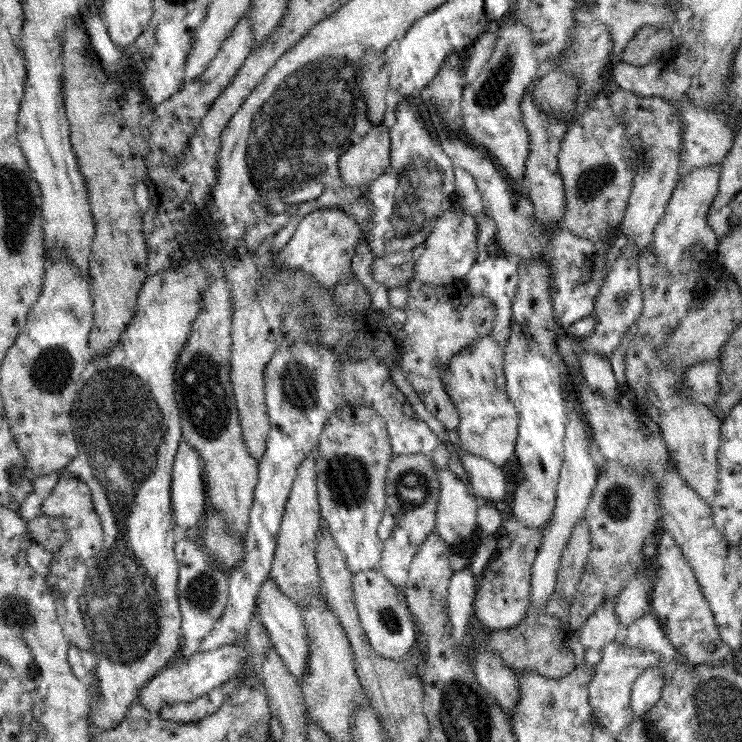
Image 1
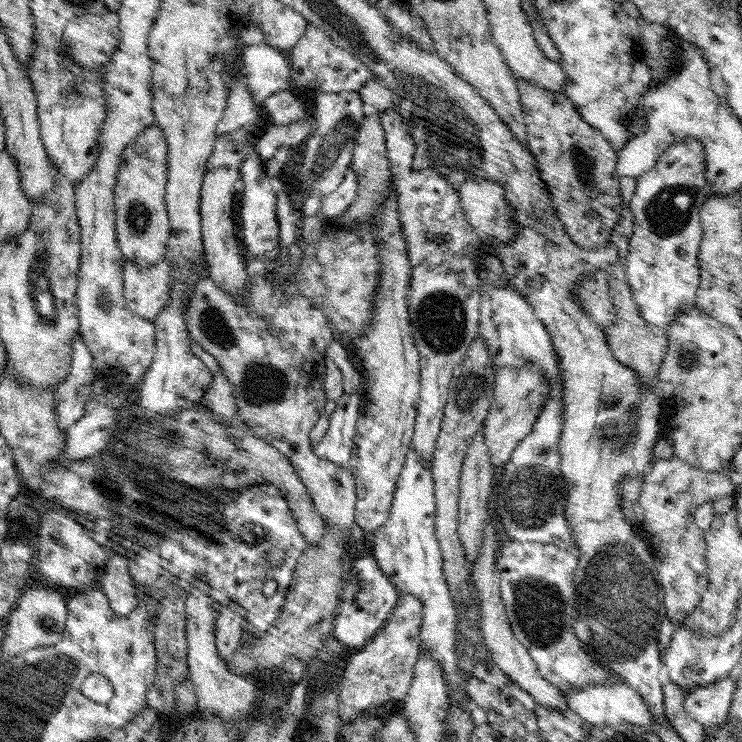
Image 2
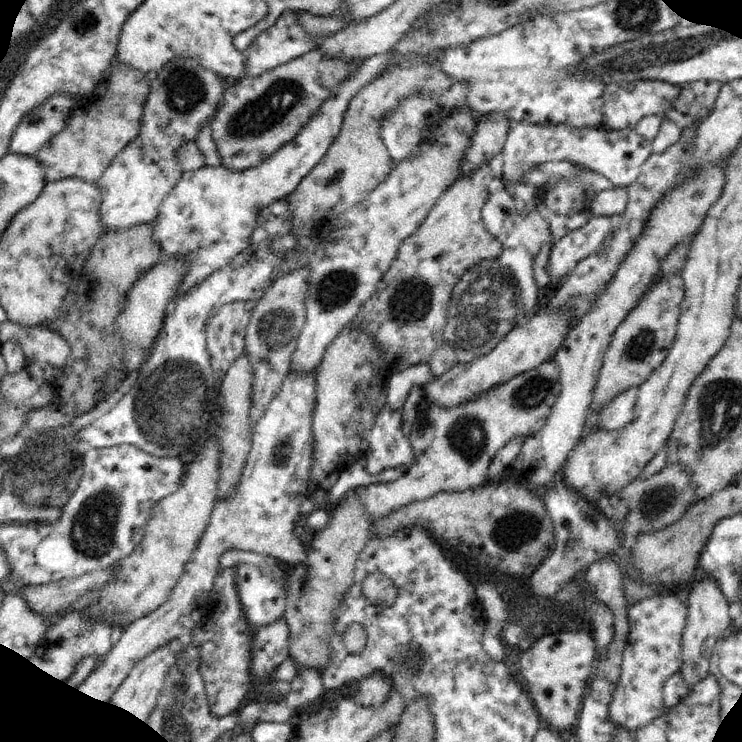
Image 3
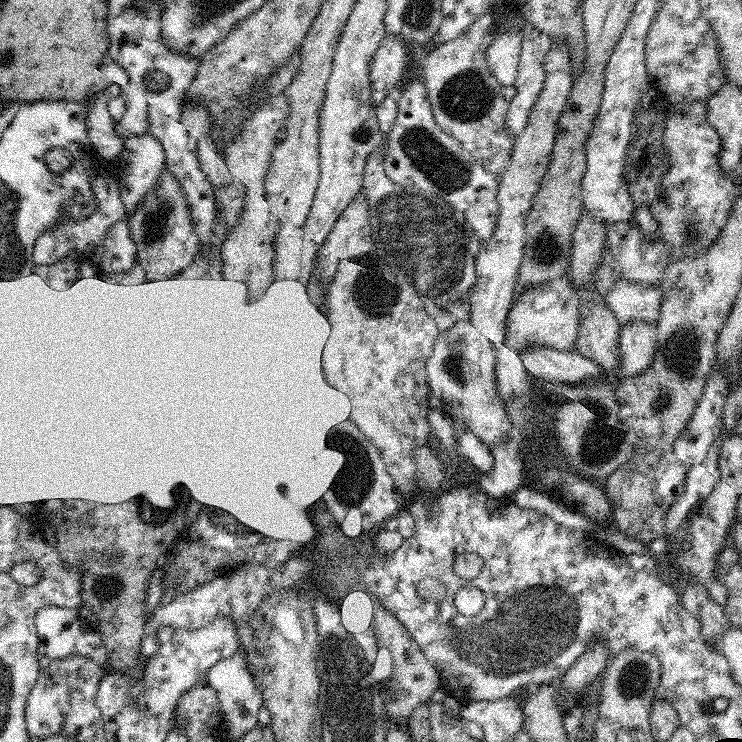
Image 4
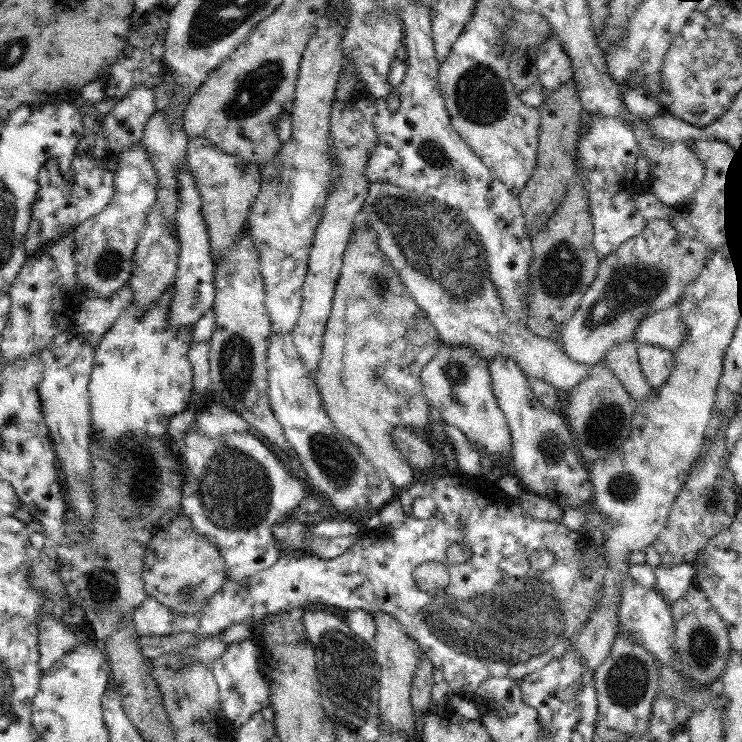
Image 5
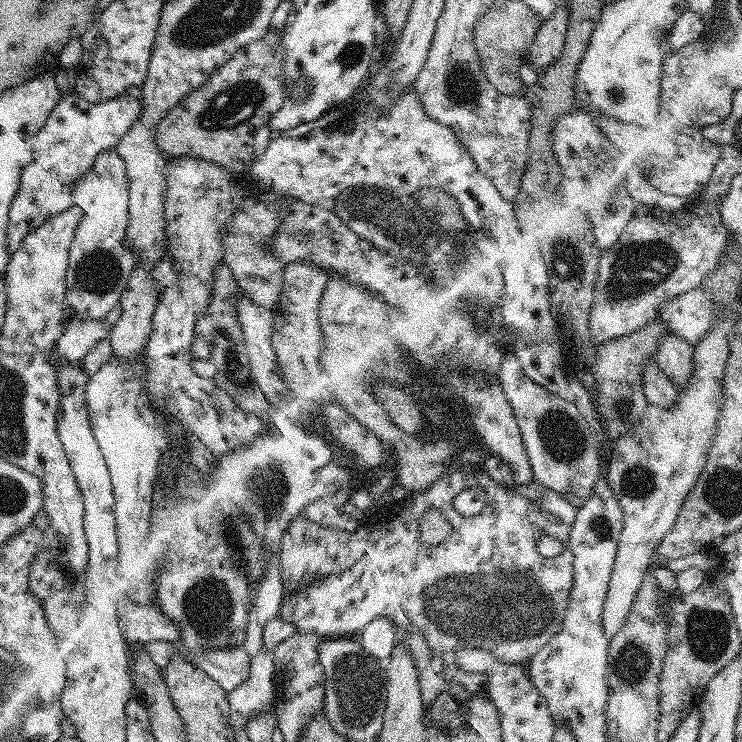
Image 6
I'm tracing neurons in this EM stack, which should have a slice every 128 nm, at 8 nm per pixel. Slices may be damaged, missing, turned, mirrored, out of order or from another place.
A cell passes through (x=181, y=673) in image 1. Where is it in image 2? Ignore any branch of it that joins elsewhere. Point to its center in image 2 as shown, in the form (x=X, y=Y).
(x=600, y=705)

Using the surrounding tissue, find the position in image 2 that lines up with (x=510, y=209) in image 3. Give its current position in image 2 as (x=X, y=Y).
(x=324, y=171)

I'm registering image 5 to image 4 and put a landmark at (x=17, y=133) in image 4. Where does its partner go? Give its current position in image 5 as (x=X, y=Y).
(x=16, y=128)

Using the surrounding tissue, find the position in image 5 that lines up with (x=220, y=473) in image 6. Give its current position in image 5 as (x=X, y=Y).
(x=204, y=467)

